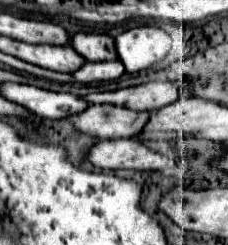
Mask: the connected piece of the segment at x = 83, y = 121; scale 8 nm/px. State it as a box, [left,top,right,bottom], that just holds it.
[70,105,150,139]

